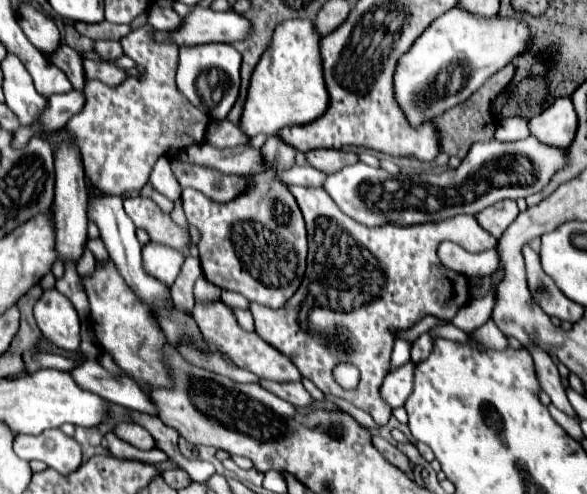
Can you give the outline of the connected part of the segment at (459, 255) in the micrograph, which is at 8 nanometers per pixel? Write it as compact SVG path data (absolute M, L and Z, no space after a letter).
M445 241L439 245L439 259L443 261L445 267L463 273L465 277L491 275L499 267L497 247L483 253L467 253L459 245Z

